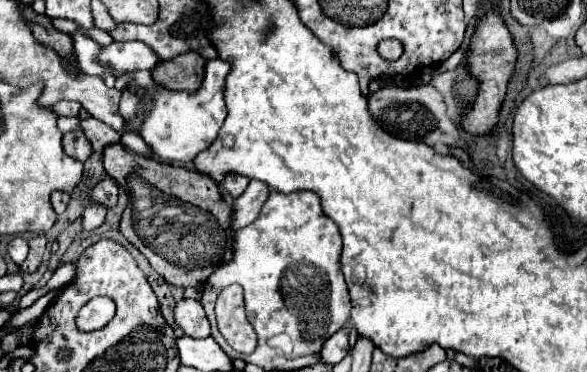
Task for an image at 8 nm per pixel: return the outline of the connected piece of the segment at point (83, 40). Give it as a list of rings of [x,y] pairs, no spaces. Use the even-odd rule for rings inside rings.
[[[79,30],[73,32],[71,38],[73,38],[73,48],[81,70],[91,76],[105,76],[105,72],[109,72],[109,66],[97,62],[97,50],[101,50],[101,44]]]

